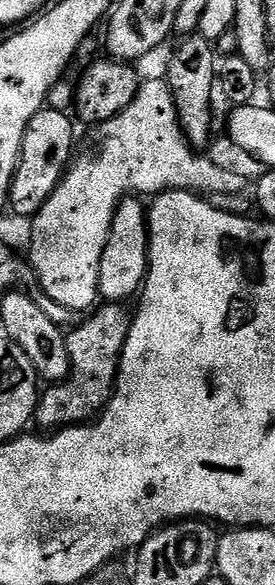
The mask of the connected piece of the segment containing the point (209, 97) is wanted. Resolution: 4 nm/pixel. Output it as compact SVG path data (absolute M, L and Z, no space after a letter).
M189 34L184 37L185 40L177 49L173 52L173 57L169 60L169 73L167 73L167 79L169 81L169 89L173 92L173 101L175 102L175 110L177 111L177 121L179 126L183 130L183 134L188 138L189 145L194 148L194 150L205 150L205 147L209 144L209 139L213 136L213 92L215 96L215 89L219 84L219 53L215 47L214 41L203 38L200 34Z

